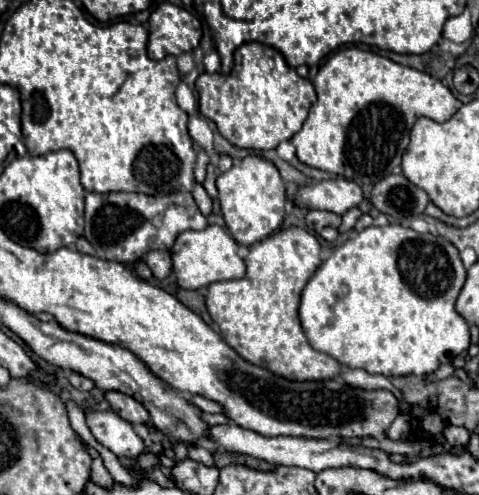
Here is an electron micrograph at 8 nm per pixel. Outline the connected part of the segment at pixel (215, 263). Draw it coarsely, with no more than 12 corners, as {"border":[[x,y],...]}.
{"border":[[210,224],[176,236],[172,272],[180,288],[242,278],[228,230]]}

